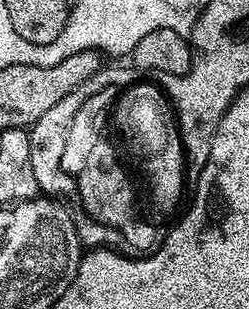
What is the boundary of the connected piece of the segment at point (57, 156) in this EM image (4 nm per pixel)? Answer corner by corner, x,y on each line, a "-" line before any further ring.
132,65
126,67
104,66
91,79
81,84
79,89
71,91
64,99
59,99
53,107
48,109
44,115
33,125
30,125
27,132
29,135
29,146
31,147
31,167
34,168
35,179
38,190
48,196
58,196
59,193
72,192
74,183
68,174
61,171
63,157
63,143
67,143
67,131
71,131
71,119
75,119
75,112
91,95
97,95
104,89
124,89
130,85
140,82
143,74
141,70

